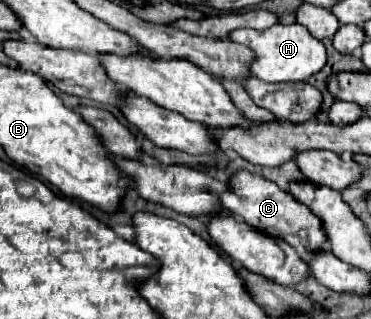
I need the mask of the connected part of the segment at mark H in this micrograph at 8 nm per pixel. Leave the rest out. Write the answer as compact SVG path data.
M275 24L273 28L267 28L267 30L249 30L249 28L243 28L243 30L235 30L231 32L229 40L233 42L239 42L239 44L245 44L249 46L255 54L257 54L257 60L253 62L253 76L257 76L259 80L263 82L307 82L313 74L317 74L325 64L327 64L327 52L325 52L325 46L321 40L313 38L305 26L301 24Z

